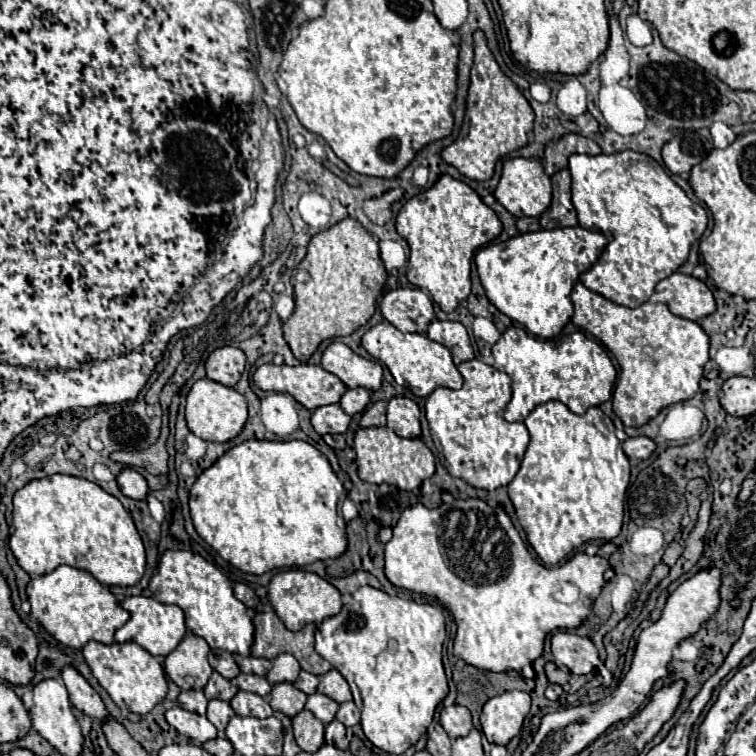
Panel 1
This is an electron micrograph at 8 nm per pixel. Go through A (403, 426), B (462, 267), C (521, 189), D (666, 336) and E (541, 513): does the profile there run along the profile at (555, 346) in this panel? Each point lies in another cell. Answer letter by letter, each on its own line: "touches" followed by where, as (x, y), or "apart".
A: apart
B: apart
C: apart
D: touches (593, 337)
E: touches (563, 404)

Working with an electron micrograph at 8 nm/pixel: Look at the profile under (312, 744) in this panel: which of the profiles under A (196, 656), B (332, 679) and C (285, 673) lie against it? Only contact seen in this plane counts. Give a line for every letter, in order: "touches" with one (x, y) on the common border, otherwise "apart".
A: apart
B: apart
C: apart

